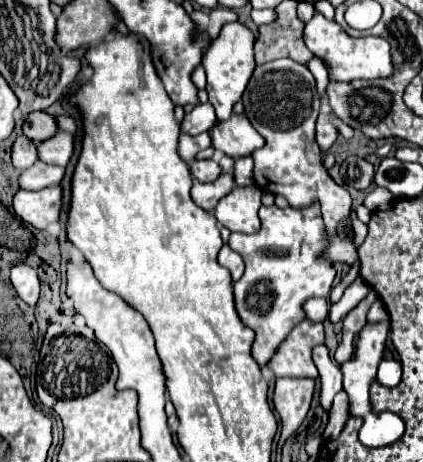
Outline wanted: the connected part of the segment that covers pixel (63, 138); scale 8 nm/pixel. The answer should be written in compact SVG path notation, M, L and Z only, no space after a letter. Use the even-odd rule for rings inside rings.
M59 132L49 142L39 144L39 160L55 166L67 166L75 150L75 138L69 132Z

